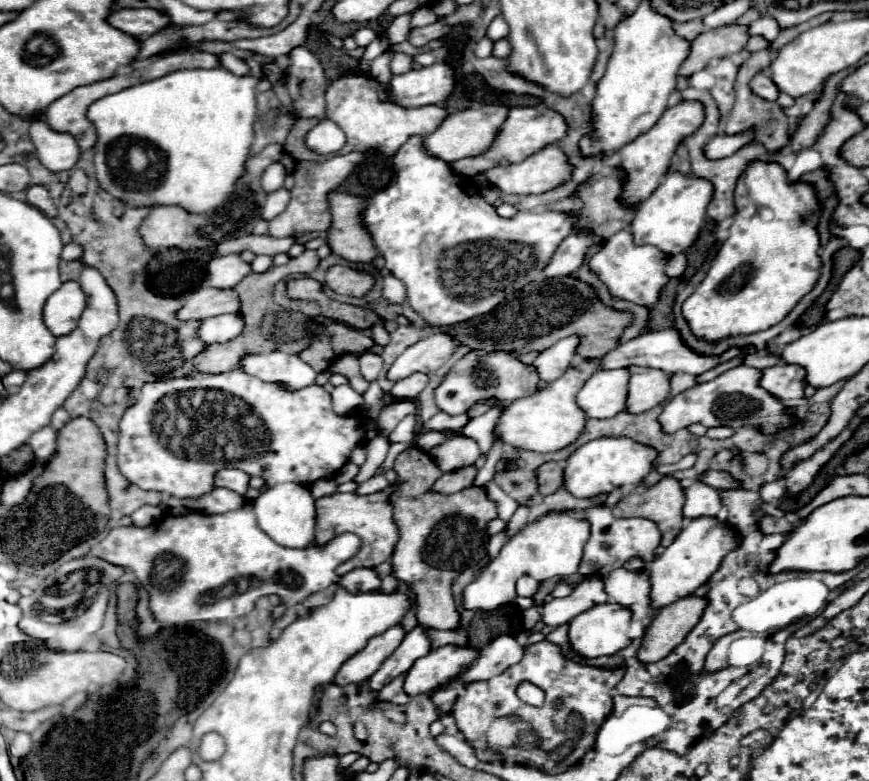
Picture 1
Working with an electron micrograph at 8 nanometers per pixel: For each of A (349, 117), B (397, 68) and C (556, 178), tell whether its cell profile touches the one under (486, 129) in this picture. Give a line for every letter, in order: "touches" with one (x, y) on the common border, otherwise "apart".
A: touches (439, 125)
B: apart
C: apart

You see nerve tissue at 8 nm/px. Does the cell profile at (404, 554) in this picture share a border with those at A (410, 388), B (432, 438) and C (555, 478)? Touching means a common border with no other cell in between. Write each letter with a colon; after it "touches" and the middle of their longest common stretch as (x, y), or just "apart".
A: apart
B: touches (421, 449)
C: apart

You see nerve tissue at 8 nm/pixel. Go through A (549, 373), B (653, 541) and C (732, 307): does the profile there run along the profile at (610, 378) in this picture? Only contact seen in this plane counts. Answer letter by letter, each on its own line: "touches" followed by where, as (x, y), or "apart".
A: apart
B: apart
C: apart

